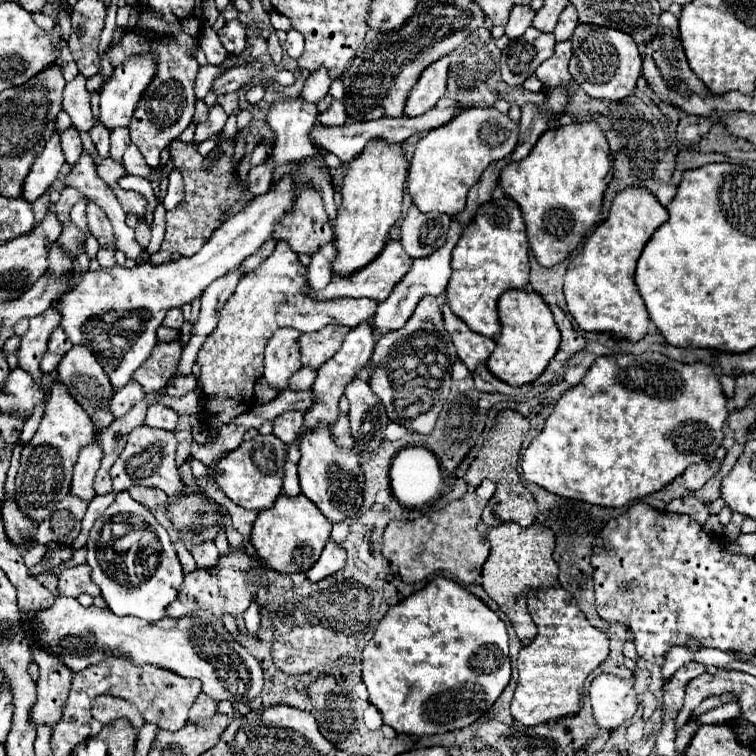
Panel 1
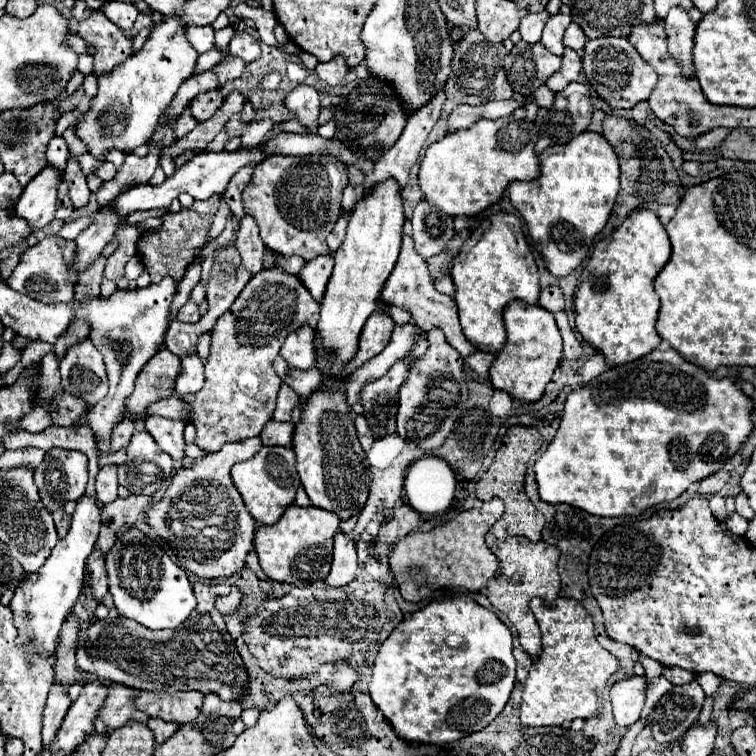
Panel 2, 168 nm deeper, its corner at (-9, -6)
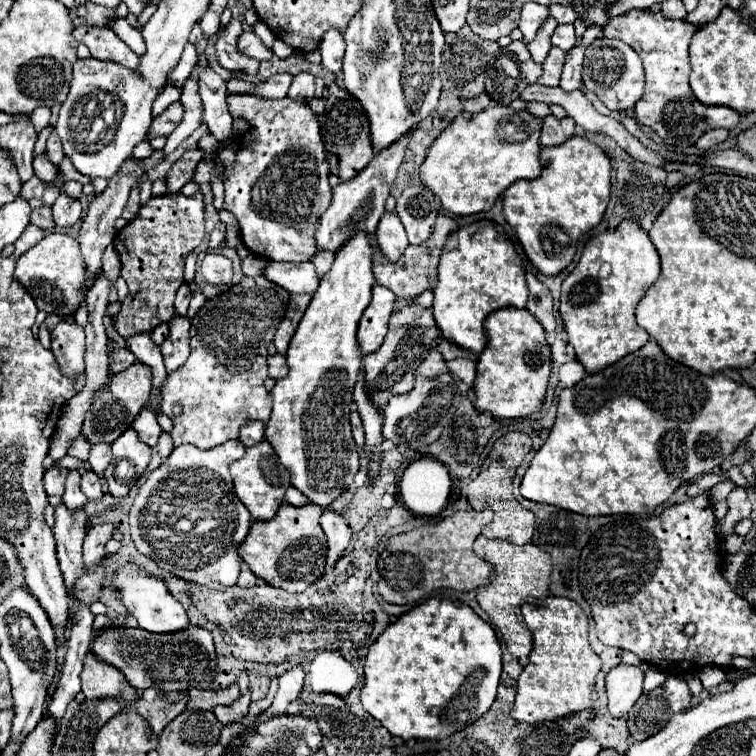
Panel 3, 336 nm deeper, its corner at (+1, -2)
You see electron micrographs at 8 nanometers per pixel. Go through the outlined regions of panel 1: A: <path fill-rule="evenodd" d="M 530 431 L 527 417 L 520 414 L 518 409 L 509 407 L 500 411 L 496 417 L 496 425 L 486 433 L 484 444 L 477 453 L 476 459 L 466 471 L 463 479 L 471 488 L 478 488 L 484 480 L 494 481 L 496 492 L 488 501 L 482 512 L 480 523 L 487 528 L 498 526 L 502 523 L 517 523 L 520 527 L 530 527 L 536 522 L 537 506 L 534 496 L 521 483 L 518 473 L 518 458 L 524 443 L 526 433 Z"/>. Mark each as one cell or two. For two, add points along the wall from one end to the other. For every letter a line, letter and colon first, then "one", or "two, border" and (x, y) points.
A: one

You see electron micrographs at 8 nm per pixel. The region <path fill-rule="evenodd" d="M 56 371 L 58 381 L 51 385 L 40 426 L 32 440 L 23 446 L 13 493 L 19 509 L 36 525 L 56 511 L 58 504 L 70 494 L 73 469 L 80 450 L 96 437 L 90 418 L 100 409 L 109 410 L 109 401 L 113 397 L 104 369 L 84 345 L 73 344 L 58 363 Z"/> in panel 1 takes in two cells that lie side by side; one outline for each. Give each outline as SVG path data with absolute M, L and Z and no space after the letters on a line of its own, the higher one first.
M73 344L72 349L68 350L58 363L56 371L57 379L62 385L66 386L68 394L74 401L91 416L94 412L102 409L109 410L109 401L113 397L111 383L104 373L104 369L98 363L96 356L91 353L84 345Z
M59 381L51 385L40 426L32 440L23 446L13 493L19 509L36 525L56 511L58 504L70 494L73 469L80 450L96 437L90 418L91 415L68 394L65 385Z

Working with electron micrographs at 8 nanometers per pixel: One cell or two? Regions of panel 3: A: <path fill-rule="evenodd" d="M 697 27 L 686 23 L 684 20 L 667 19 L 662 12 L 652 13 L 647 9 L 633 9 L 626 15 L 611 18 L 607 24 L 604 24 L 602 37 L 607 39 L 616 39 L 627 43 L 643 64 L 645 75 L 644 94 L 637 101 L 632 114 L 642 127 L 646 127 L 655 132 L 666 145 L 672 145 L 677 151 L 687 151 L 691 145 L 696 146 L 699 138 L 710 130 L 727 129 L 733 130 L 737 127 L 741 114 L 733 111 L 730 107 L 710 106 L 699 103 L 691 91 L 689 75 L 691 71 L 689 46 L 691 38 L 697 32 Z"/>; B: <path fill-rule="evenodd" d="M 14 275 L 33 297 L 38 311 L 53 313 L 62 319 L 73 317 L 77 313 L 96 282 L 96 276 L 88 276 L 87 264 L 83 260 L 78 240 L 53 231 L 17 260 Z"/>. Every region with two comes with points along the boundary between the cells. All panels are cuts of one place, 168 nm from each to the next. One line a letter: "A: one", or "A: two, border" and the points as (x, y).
A: one
B: one

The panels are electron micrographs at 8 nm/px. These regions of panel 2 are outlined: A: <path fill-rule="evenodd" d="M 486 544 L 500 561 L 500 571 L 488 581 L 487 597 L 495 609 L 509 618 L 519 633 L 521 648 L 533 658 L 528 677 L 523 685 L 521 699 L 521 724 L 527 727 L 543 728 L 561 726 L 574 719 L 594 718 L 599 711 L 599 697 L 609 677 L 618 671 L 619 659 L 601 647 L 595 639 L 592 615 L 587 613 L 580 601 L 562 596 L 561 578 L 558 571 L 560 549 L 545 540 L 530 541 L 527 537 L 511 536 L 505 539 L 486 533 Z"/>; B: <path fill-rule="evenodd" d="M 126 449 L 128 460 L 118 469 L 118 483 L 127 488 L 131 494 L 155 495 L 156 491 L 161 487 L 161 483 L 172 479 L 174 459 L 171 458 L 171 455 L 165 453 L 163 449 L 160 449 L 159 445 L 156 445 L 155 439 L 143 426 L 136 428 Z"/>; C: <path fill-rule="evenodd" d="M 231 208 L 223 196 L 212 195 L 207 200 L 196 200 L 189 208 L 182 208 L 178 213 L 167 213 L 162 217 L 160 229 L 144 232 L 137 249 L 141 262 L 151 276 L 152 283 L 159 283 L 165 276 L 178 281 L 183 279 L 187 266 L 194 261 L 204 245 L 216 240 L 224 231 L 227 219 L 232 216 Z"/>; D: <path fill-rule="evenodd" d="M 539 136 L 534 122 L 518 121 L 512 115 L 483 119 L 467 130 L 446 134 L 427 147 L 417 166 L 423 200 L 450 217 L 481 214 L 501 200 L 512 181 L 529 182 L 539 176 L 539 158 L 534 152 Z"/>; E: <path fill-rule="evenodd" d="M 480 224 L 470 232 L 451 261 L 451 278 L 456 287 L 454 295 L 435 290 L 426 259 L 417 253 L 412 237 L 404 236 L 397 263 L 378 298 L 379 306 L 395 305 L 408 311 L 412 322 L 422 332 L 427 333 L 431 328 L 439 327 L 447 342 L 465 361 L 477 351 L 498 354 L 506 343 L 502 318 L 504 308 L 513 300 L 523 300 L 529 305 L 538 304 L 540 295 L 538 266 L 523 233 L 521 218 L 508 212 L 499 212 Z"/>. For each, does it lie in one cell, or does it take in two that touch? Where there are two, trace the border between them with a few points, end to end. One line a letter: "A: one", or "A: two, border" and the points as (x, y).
A: two, border (560, 595), (551, 602), (538, 596), (529, 602), (541, 634), (541, 652), (533, 659)
B: one
C: two, border (222, 196), (208, 229), (205, 244)
D: one
E: two, border (452, 296), (462, 332), (478, 350)

